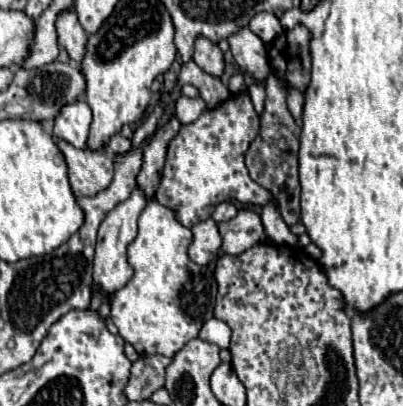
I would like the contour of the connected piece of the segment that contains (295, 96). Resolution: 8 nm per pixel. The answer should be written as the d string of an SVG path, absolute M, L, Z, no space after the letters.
M289 88L287 106L289 106L289 112L293 114L293 118L299 120L301 118L301 112L303 112L303 92L297 90L297 88Z

